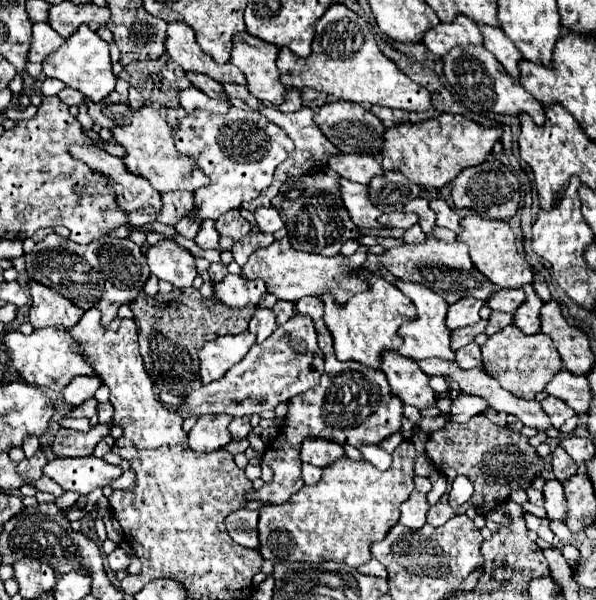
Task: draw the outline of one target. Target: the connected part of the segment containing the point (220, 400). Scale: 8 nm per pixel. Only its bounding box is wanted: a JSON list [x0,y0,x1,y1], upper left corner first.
[178,313,324,417]

